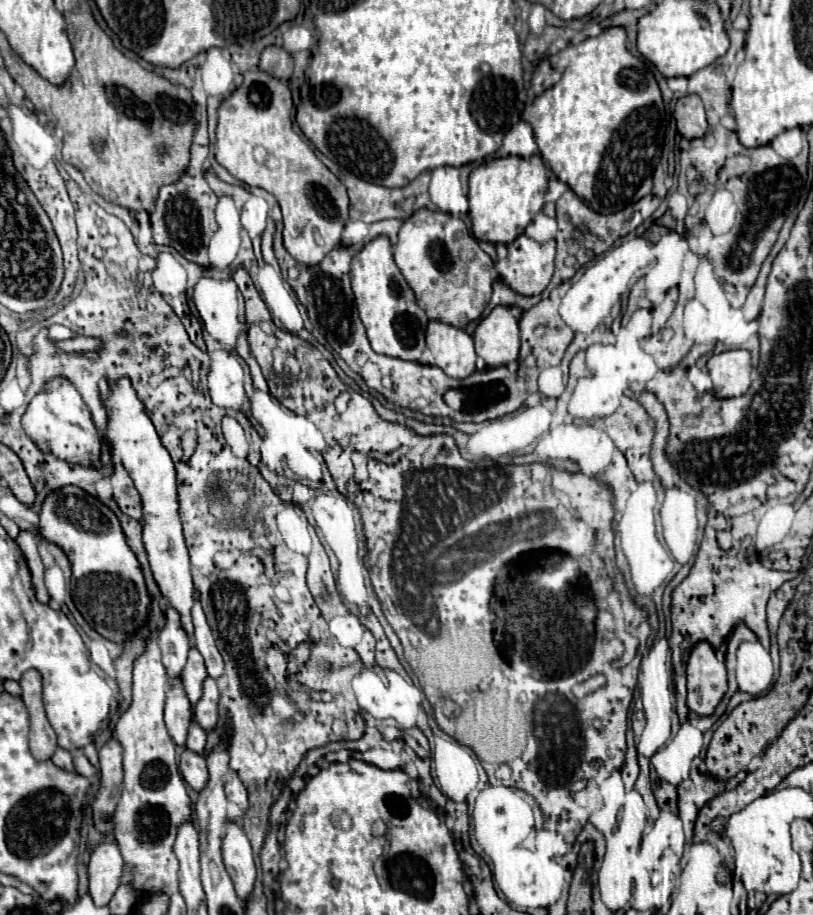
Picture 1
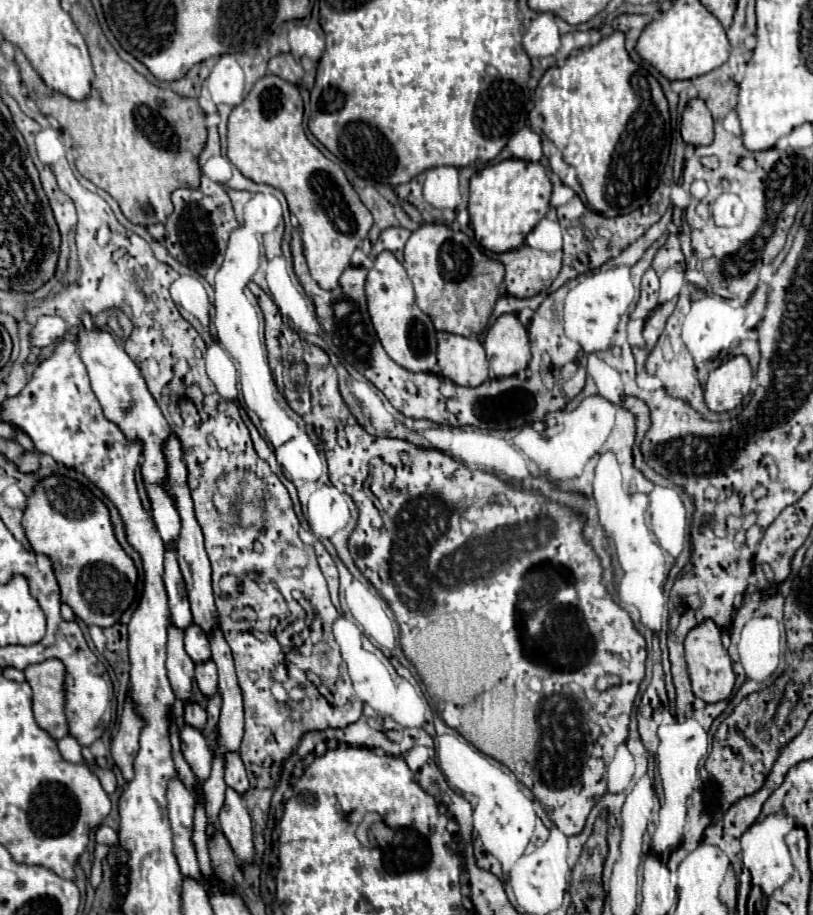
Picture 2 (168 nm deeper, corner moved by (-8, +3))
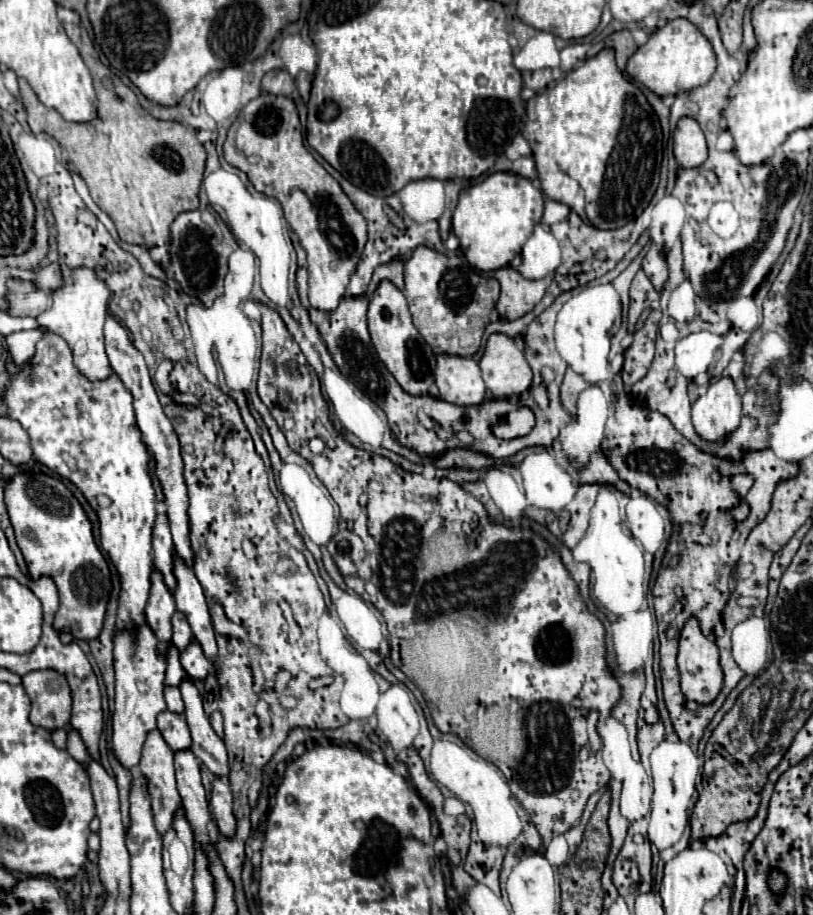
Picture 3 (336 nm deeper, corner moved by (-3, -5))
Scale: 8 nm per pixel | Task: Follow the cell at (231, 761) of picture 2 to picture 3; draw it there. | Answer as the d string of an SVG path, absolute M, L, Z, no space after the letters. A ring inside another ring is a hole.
M185 675L181 685L179 685L185 711L183 717L187 721L189 733L191 733L191 751L203 761L209 771L217 777L227 777L229 775L229 761L227 761L227 751L221 741L221 737L213 731L209 717L203 711L203 699L197 689L197 685Z

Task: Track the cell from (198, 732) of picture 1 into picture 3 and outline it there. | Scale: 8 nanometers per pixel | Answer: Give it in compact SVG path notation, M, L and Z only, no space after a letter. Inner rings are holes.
M171 685L165 687L165 701L167 701L167 709L175 713L183 713L183 699L177 687L171 687Z

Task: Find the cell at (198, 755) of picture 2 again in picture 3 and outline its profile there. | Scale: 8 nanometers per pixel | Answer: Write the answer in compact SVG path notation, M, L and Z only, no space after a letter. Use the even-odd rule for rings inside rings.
M161 711L157 715L157 729L161 731L163 739L167 745L177 751L177 749L189 749L191 747L191 735L187 729L187 723L183 721L183 715L173 713L173 711Z

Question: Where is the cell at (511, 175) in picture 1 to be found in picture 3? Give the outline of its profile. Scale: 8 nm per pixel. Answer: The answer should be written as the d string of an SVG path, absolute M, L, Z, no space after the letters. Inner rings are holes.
M491 173L483 183L467 187L459 193L451 233L459 239L471 267L479 271L495 271L507 267L515 257L519 257L523 241L527 241L533 233L541 215L543 195L529 179L515 173Z

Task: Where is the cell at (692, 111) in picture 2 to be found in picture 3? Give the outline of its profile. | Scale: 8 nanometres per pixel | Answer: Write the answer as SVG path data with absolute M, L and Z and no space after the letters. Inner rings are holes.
M683 117L677 123L673 135L673 155L679 167L693 169L705 163L707 159L707 143L699 123L691 117Z

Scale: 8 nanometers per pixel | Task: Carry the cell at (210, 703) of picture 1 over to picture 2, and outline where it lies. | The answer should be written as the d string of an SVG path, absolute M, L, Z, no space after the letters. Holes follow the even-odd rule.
M212 661L196 665L196 683L206 697L212 697L218 691L218 669Z

